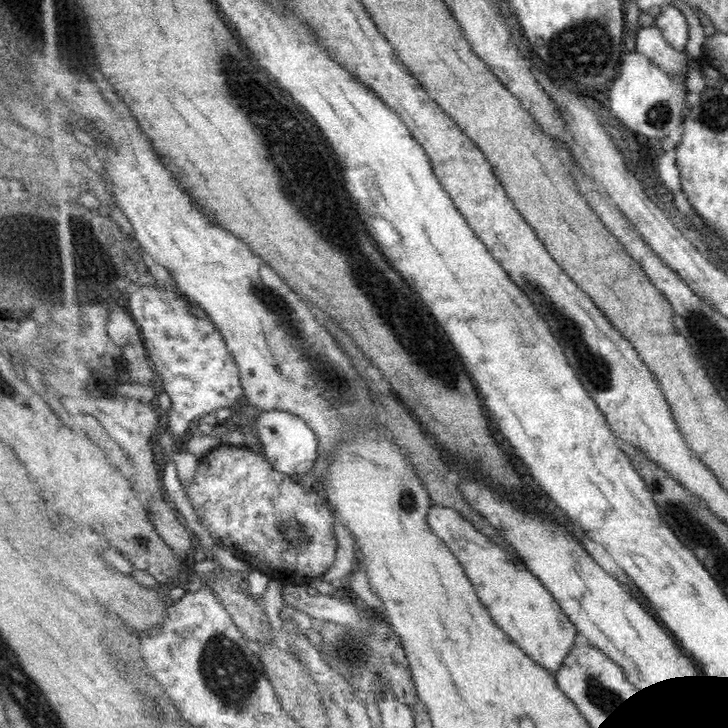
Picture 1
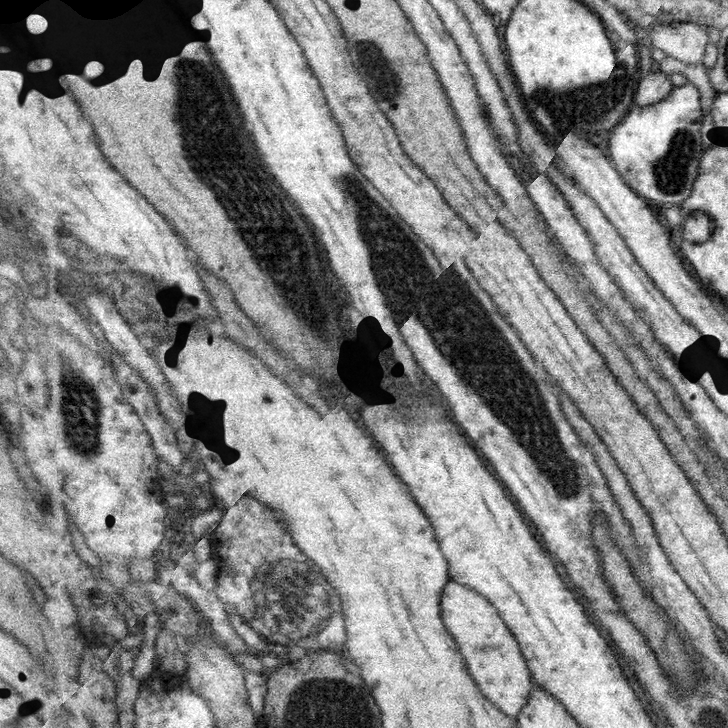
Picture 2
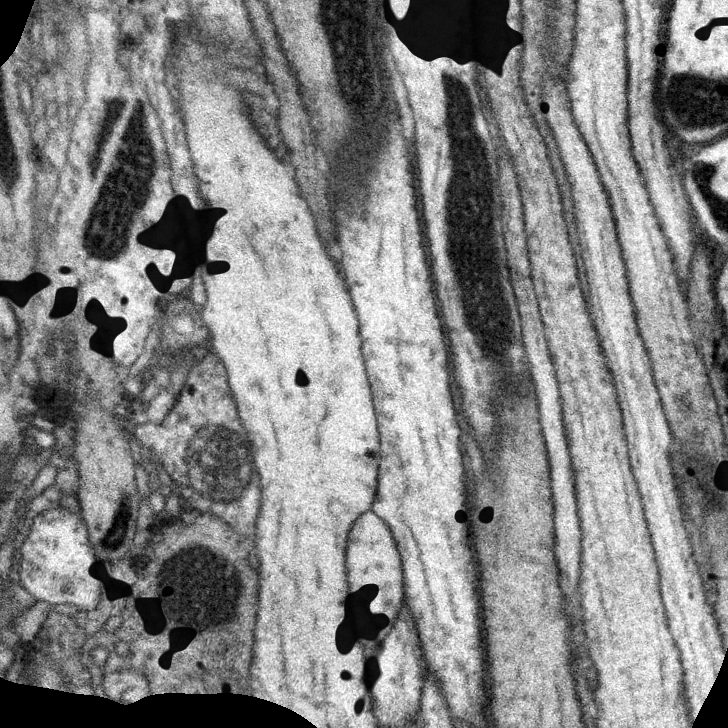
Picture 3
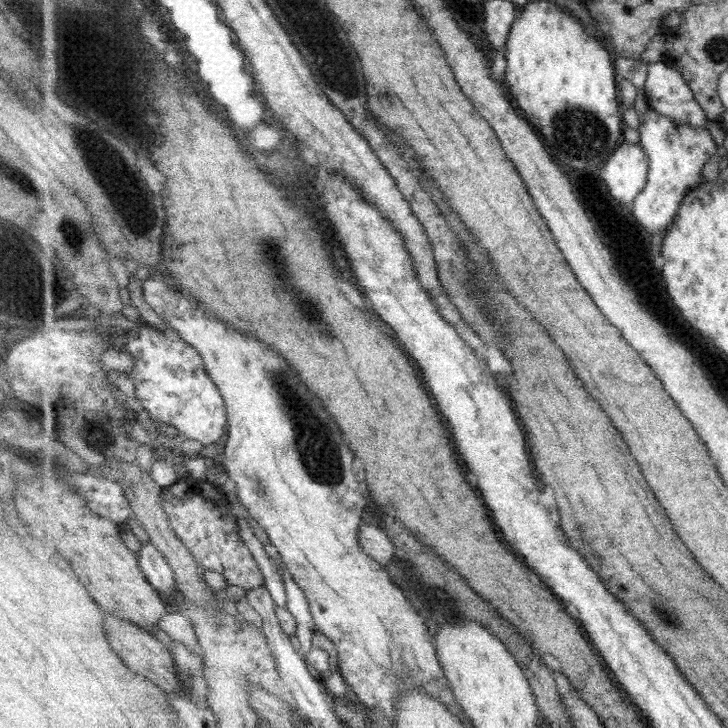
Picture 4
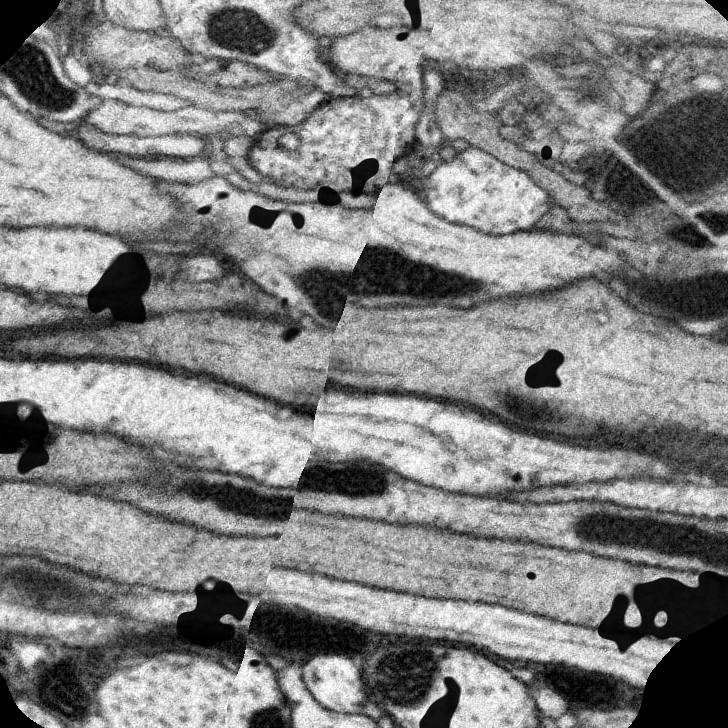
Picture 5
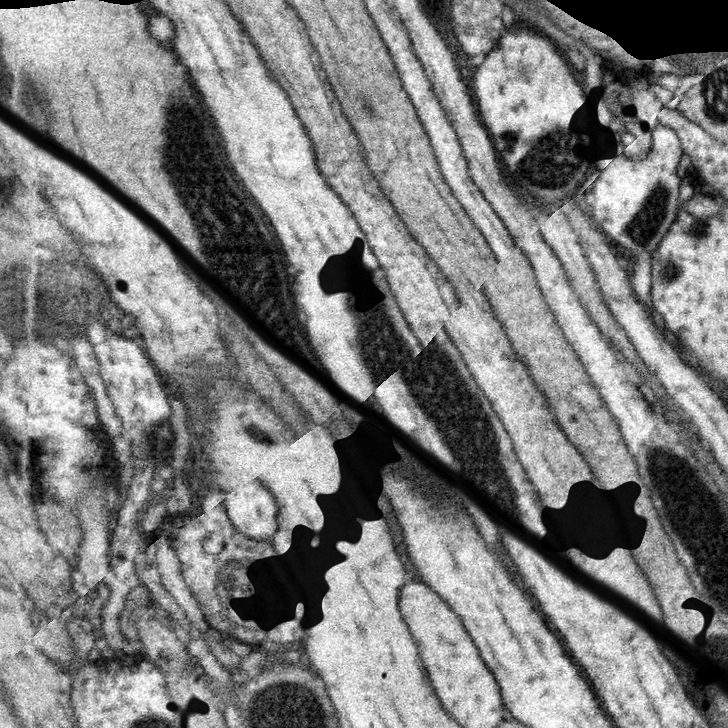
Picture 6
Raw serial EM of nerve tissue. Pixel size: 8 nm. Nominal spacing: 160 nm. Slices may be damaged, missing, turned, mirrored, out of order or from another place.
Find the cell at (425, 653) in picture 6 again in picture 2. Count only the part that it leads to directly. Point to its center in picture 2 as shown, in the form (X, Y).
(496, 659)

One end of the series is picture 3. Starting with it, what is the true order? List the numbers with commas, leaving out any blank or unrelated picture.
3, 2, 6, 1, 5, 4

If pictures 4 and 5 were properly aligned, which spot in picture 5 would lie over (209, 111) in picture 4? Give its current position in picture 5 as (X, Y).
(660, 408)

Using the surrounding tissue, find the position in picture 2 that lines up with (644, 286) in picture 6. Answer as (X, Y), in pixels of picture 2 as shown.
(676, 245)

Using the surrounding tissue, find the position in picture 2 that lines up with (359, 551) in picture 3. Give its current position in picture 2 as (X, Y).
(459, 623)

